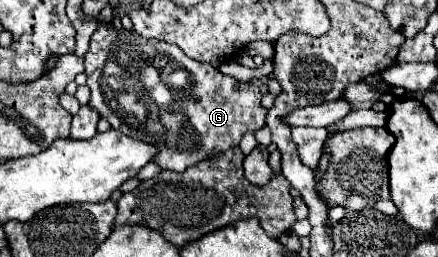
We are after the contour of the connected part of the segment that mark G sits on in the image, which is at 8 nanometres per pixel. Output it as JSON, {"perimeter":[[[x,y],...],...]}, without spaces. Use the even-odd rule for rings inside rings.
{"perimeter":[[[134,35],[134,39],[90,39],[84,61],[92,91],[90,107],[98,109],[100,117],[108,119],[114,129],[156,145],[160,155],[154,161],[162,169],[186,171],[204,159],[236,147],[244,133],[266,125],[264,117],[268,109],[260,105],[262,93],[254,83],[242,83],[222,75],[210,63],[186,57],[176,45],[150,41],[140,35]],[[120,45],[122,51],[124,45],[130,51],[126,53],[126,65],[124,53],[120,57]],[[176,69],[184,69],[192,77],[192,85],[186,91],[168,85],[168,75]]]}

